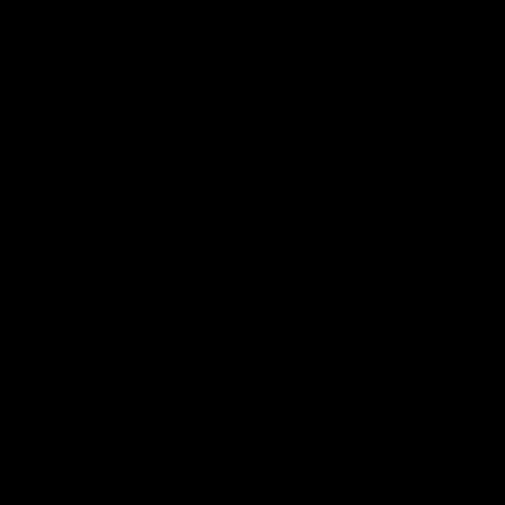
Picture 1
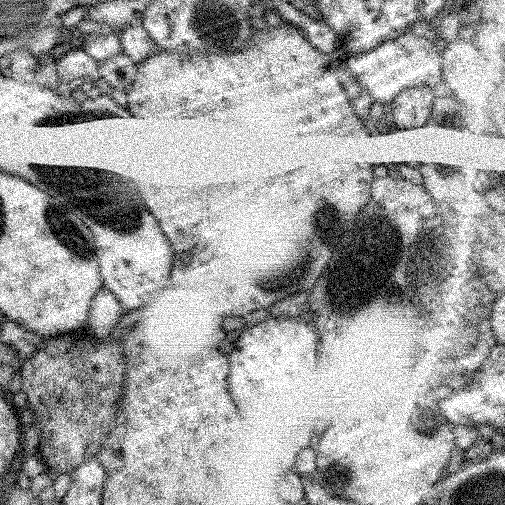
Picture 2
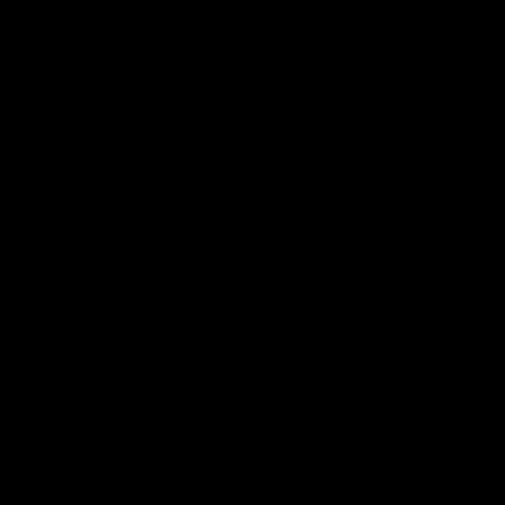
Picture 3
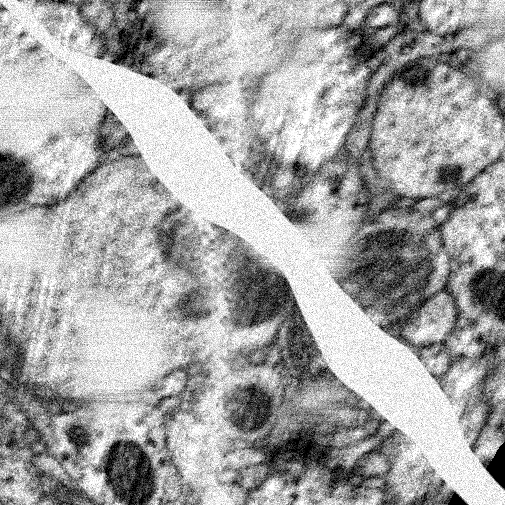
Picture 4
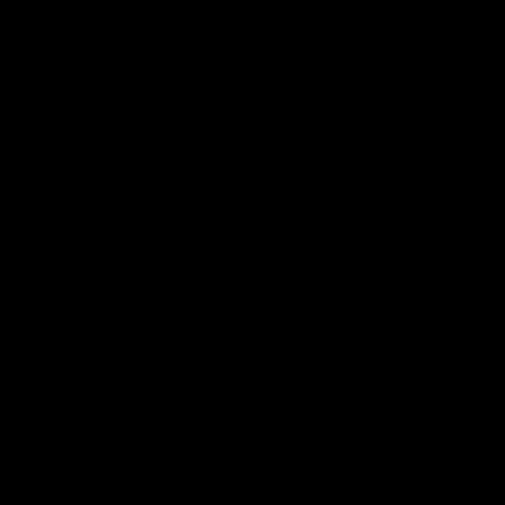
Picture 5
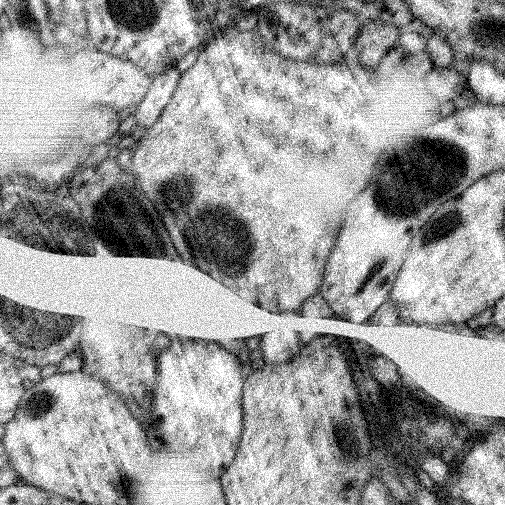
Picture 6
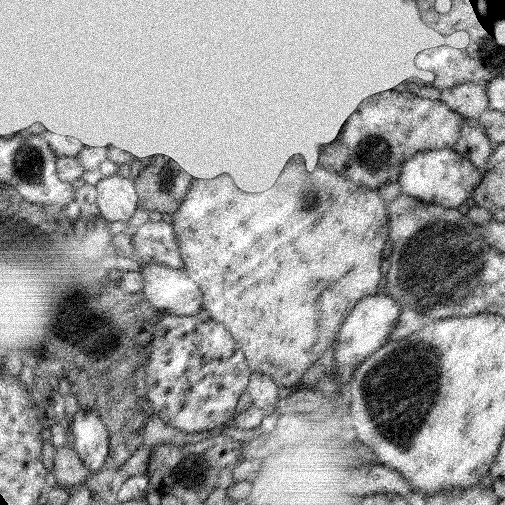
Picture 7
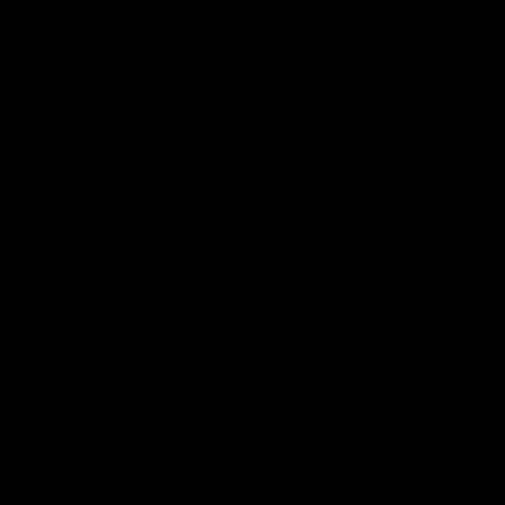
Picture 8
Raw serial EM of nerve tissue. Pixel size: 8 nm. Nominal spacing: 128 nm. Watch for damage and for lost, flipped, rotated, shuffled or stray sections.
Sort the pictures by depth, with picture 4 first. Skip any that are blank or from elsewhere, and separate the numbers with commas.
4, 6, 2, 7

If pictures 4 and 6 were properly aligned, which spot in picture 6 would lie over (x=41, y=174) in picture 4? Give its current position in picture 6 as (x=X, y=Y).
(x=386, y=210)

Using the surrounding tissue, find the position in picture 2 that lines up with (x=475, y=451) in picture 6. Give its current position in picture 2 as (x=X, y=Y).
(x=4, y=392)

